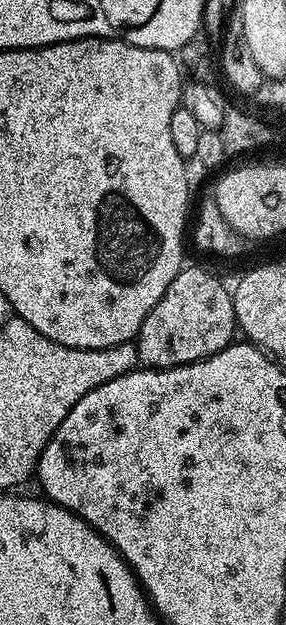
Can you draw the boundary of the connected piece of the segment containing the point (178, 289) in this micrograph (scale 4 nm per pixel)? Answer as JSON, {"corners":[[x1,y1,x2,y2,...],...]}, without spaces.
{"corners":[[186,266,176,274,176,278,172,278,172,286,164,290,164,298,160,298,160,302,152,306,148,318,144,318,136,337,138,359,147,368,179,368,224,350,235,339,234,332,236,336,231,289,225,288,208,269]]}

